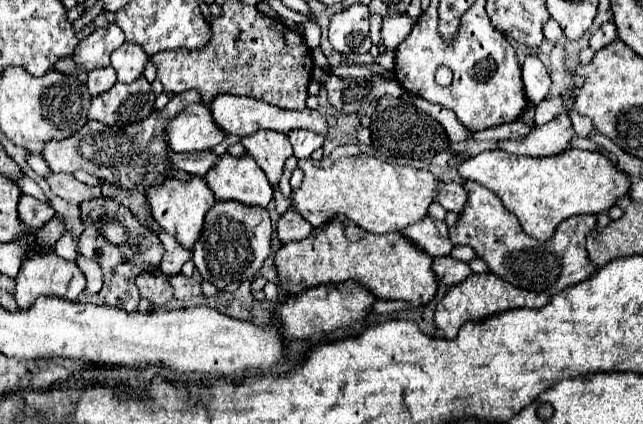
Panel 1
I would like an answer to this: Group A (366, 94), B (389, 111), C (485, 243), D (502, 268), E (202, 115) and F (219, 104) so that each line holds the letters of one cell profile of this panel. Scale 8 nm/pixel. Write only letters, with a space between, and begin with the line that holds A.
A
B
C D
E
F

